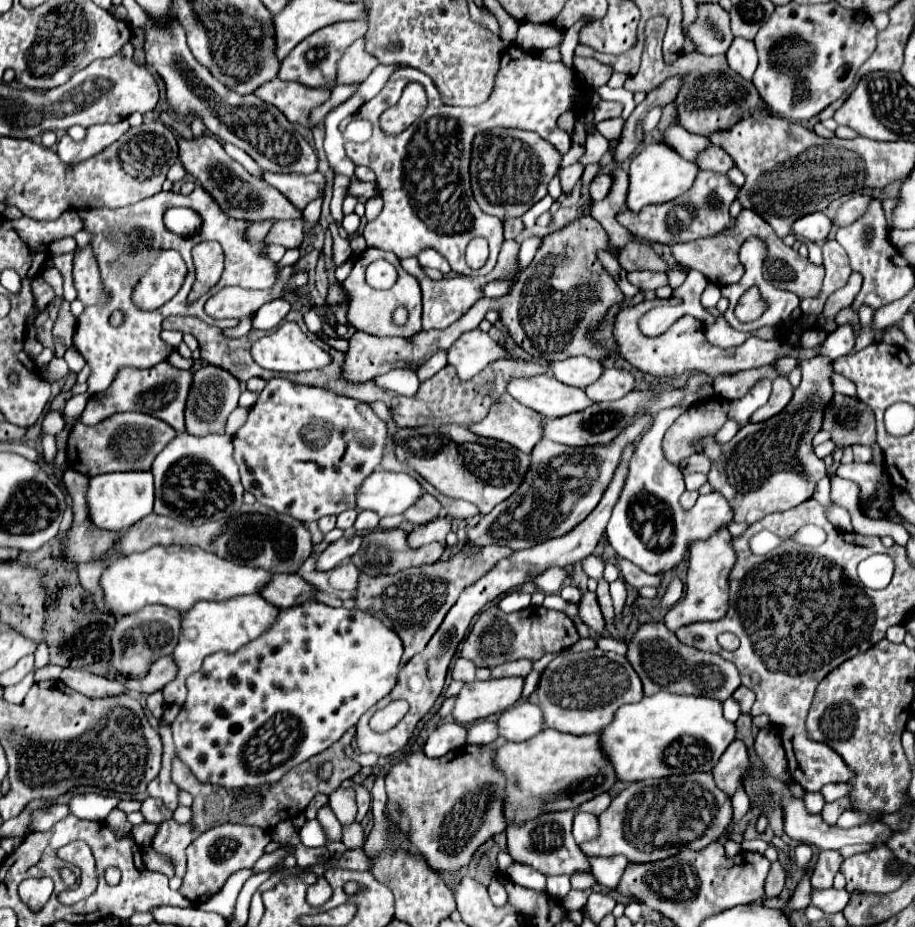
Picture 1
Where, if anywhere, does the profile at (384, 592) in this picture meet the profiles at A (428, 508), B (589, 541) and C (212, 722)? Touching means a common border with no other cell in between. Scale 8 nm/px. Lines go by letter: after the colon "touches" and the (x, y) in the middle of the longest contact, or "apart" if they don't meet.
A: apart
B: touches (434, 633)
C: touches (388, 628)

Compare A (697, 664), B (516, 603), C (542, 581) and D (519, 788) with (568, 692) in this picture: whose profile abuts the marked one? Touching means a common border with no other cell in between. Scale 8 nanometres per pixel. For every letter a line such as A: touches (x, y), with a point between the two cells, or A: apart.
A: touches (636, 674)
B: apart
C: apart
D: touches (569, 732)

